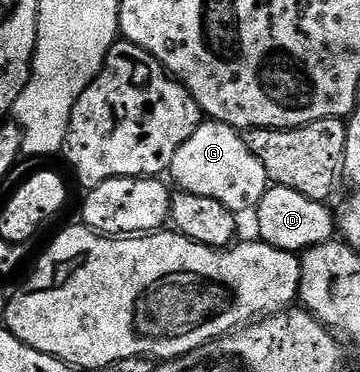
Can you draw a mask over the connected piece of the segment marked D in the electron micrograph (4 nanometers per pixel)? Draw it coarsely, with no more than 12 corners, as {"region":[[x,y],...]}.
{"region":[[281,184],[254,209],[263,243],[303,253],[333,239],[327,203]]}

